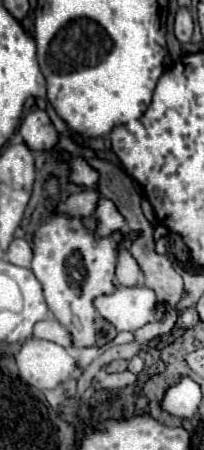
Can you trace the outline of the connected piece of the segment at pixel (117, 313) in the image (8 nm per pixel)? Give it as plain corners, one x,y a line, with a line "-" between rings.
143,284
115,286
115,292
95,298
95,310
101,318
115,326
115,330
135,332
149,322
161,322
165,310
155,292

